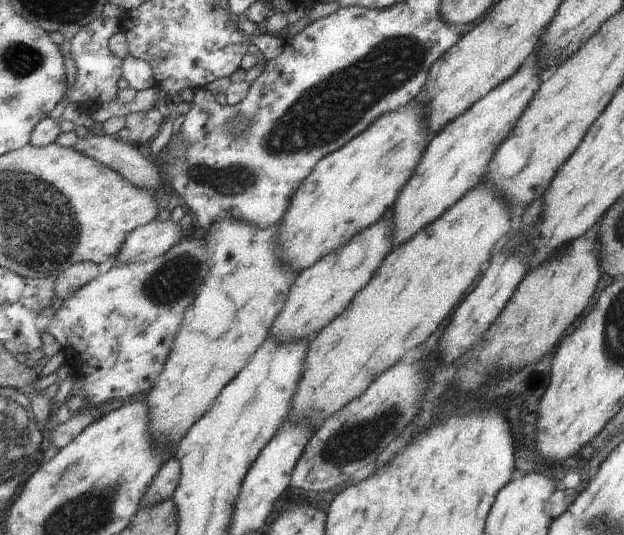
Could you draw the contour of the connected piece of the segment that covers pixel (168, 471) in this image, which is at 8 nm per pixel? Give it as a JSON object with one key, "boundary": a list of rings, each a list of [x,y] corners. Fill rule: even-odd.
{"boundary":[[[176,458],[170,459],[155,477],[153,486],[143,499],[139,510],[172,499],[175,496],[175,490],[180,485],[181,477],[182,466],[180,462]]]}

